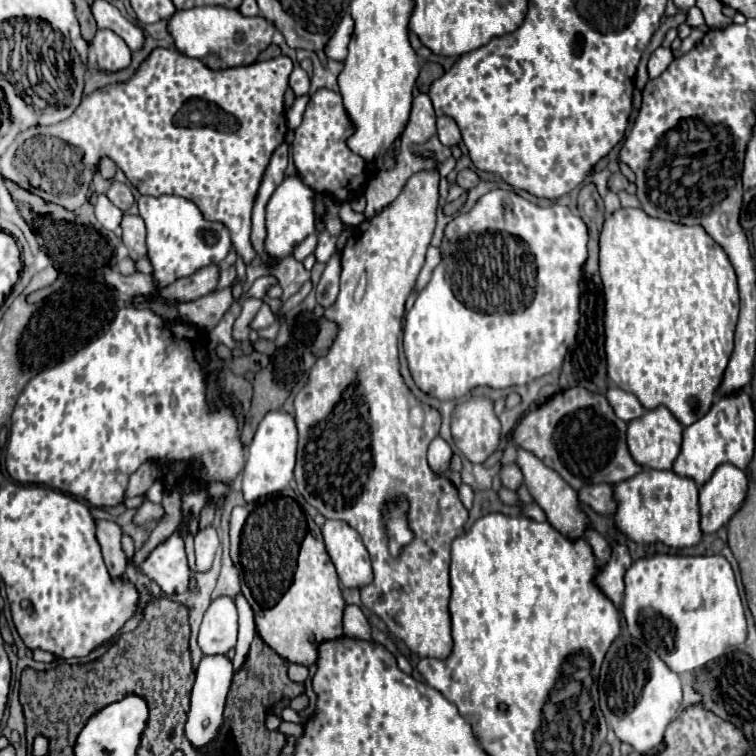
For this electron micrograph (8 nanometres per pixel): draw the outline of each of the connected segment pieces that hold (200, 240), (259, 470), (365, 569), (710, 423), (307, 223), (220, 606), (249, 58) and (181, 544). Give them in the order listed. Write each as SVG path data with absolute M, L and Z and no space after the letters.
M177 195L161 197L139 197L139 215L147 229L147 259L153 267L153 281L157 287L167 287L181 277L193 275L197 269L211 263L219 263L231 249L231 237L225 225L207 221L193 201Z
M283 411L267 413L255 431L255 437L249 445L247 463L243 469L243 497L247 503L277 493L289 485L289 481L293 479L295 451L297 451L297 427L293 415L287 415Z
M325 521L323 537L339 579L349 589L363 589L373 581L371 559L359 533L345 521Z
M741 391L735 397L715 399L705 417L685 427L683 445L673 463L673 471L677 475L693 479L701 487L705 481L709 481L709 477L721 463L731 463L745 471L753 457L753 449L755 449L755 413L751 405L751 395L747 391Z
M299 175L285 177L285 181L275 189L267 203L267 237L265 237L265 253L271 259L285 259L293 253L293 249L311 233L315 233L315 193L299 181Z
M217 597L199 627L199 647L205 655L225 655L237 641L237 607L231 597Z
M193 7L187 11L175 11L167 21L167 31L181 55L199 59L211 69L227 69L255 63L257 55L271 45L275 27L263 17L243 17L235 9Z
M175 529L169 539L157 545L139 565L139 571L155 581L165 593L177 595L189 587L189 563L185 553L185 533Z

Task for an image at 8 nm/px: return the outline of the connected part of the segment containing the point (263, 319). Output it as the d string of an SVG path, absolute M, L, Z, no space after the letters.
M261 307L261 311L255 315L255 319L253 319L253 323L251 323L251 329L259 331L259 329L263 329L263 327L269 327L273 321L275 321L273 311L271 311L269 307Z

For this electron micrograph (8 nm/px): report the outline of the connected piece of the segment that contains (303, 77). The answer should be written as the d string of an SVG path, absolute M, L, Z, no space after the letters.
M299 65L291 73L291 89L293 89L295 97L301 97L301 95L309 93L309 77Z

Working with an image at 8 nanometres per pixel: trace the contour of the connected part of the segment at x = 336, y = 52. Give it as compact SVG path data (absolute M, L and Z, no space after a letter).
M345 15L339 23L339 27L335 29L333 37L327 41L325 45L325 55L333 61L343 61L347 57L347 45L349 45L349 39L351 39L351 33L353 33L353 19L351 15Z

